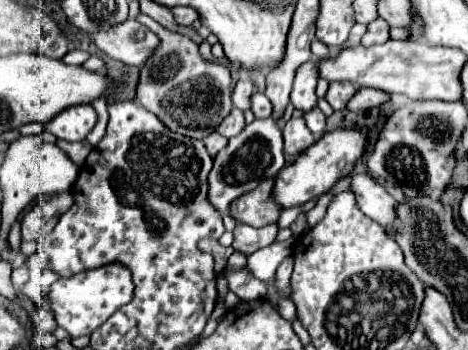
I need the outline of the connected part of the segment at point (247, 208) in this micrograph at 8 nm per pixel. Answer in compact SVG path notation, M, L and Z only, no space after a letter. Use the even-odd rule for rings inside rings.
M274 178L264 180L264 184L260 184L260 188L254 188L252 192L240 196L240 200L236 200L236 204L232 204L230 216L236 218L238 222L258 226L258 228L276 224L280 214L284 212L284 208L280 204L276 204L276 200L272 198L272 190L274 190Z

